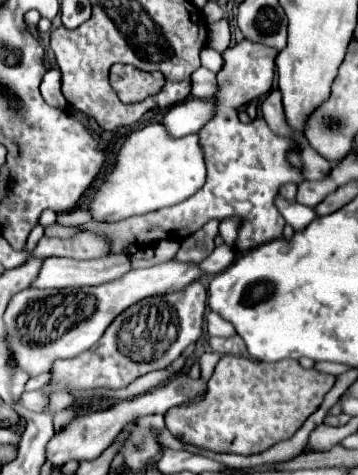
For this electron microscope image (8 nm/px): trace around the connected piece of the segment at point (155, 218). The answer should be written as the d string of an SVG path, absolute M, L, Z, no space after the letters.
M242 40L240 44L236 44L234 48L228 48L222 52L222 58L224 58L224 66L222 70L216 74L218 76L218 92L214 94L212 102L216 106L214 110L214 116L200 128L198 132L198 138L200 138L200 144L204 148L204 156L206 156L206 168L208 168L208 176L206 176L206 184L194 194L190 196L188 200L180 202L178 206L170 206L170 208L162 208L162 210L156 210L152 214L142 214L142 216L134 216L132 220L122 220L122 222L114 222L114 224L106 224L106 222L86 222L82 226L60 226L60 224L50 224L46 226L46 236L50 238L70 238L70 236L76 236L78 232L90 232L90 234L98 234L98 236L104 236L110 240L110 250L108 250L108 256L110 252L114 254L122 254L126 256L126 252L122 252L122 248L130 248L130 246L152 246L160 240L168 240L168 238L186 238L190 234L194 234L196 230L200 230L206 222L210 220L224 220L224 218L238 218L240 220L240 228L238 228L238 238L236 238L236 250L238 252L246 252L250 248L256 248L264 242L270 242L274 238L280 238L282 236L282 230L284 230L284 224L286 220L280 216L278 208L276 208L276 196L278 196L278 190L280 186L288 184L288 182L294 182L294 184L300 184L304 180L304 174L300 168L292 166L288 162L288 154L298 148L298 142L290 140L290 138L284 138L284 136L278 136L270 131L267 123L262 117L257 117L250 123L244 124L238 120L238 108L248 104L250 100L254 98L260 98L264 92L268 92L272 88L272 80L274 80L274 58L276 58L276 50L274 48L268 48L268 46L262 46L262 44L256 44L256 42L250 42L250 40Z

